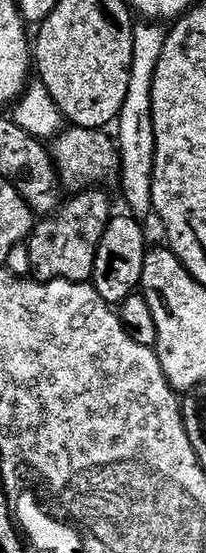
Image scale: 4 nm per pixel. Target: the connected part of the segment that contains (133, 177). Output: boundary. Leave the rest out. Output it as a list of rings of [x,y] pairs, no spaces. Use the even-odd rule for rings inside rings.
[[[142,22],[132,32],[132,49],[130,52],[129,76],[125,87],[125,93],[114,114],[116,119],[116,132],[114,131],[114,144],[116,154],[120,156],[120,180],[122,192],[132,208],[131,213],[138,218],[147,216],[153,209],[151,202],[151,178],[153,172],[153,160],[155,142],[151,124],[151,83],[155,74],[156,62],[159,60],[159,52],[162,40],[159,35],[152,36],[151,23]]]

